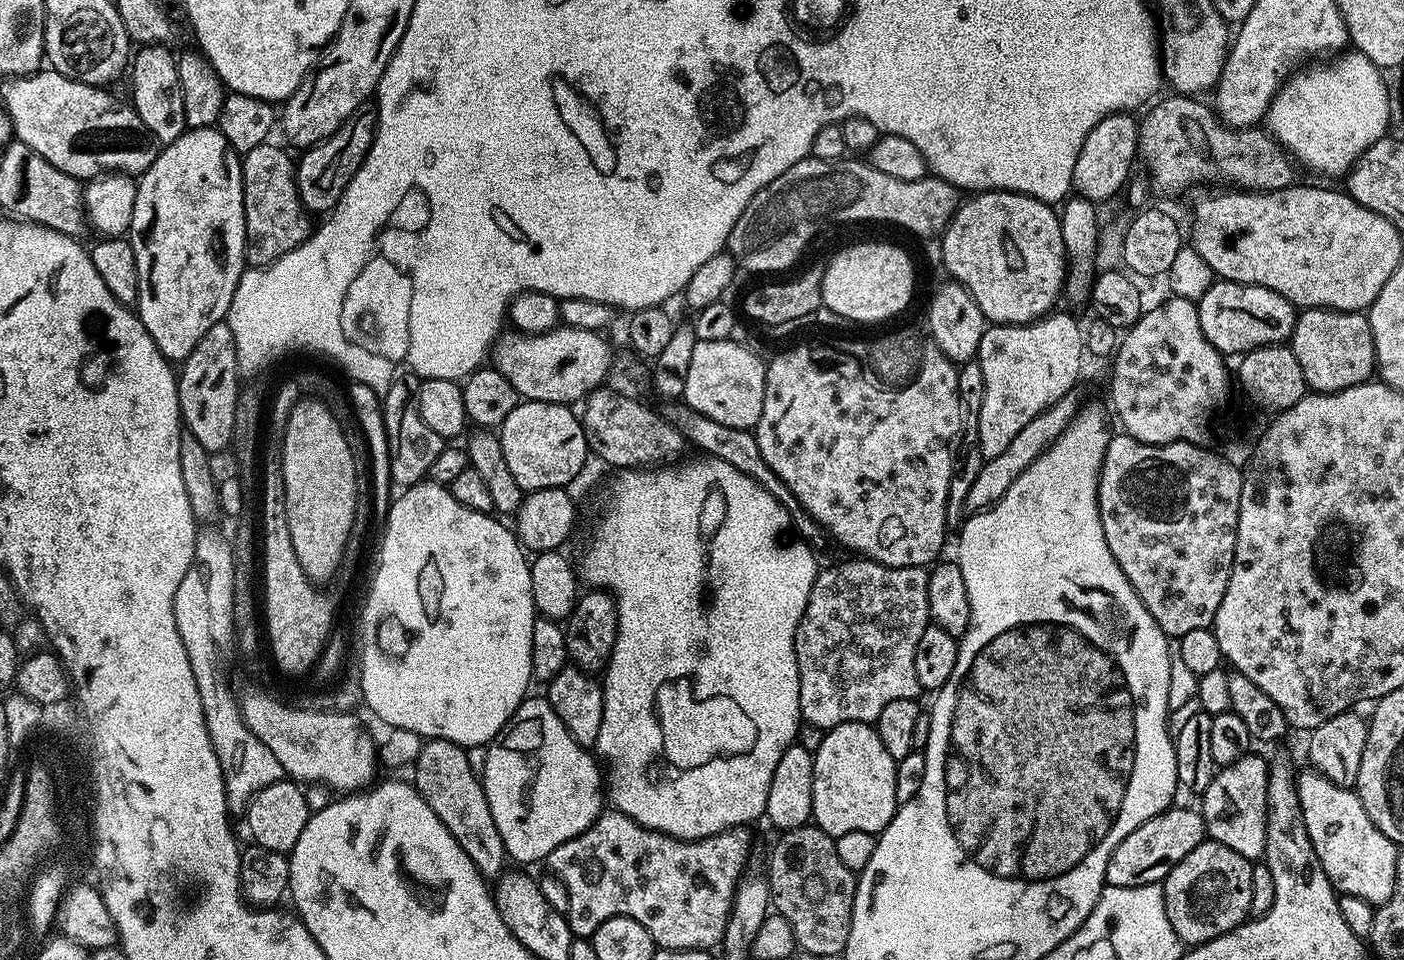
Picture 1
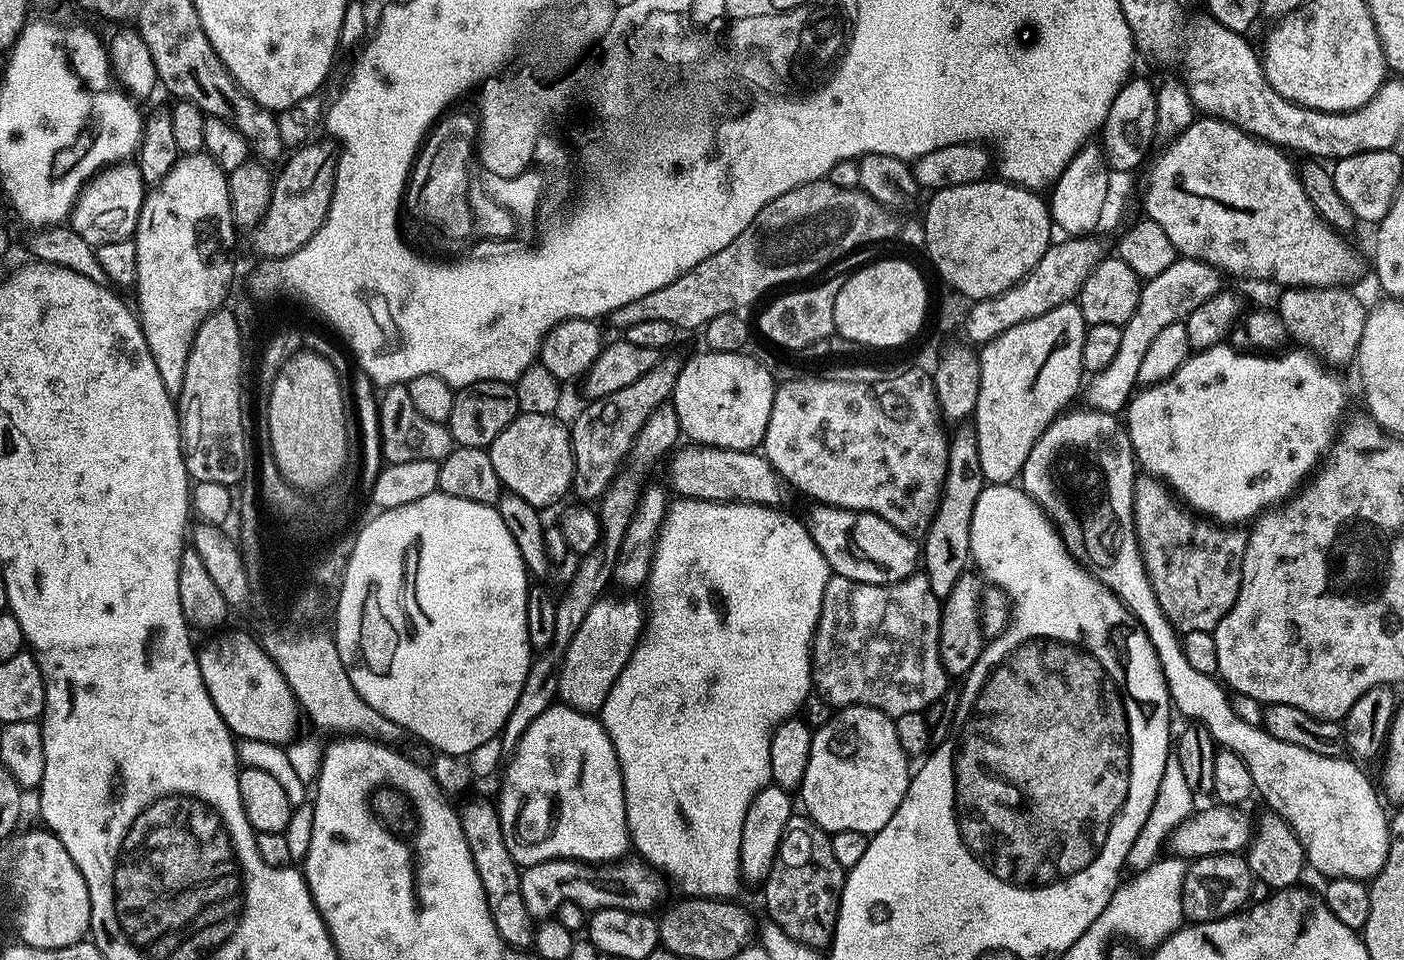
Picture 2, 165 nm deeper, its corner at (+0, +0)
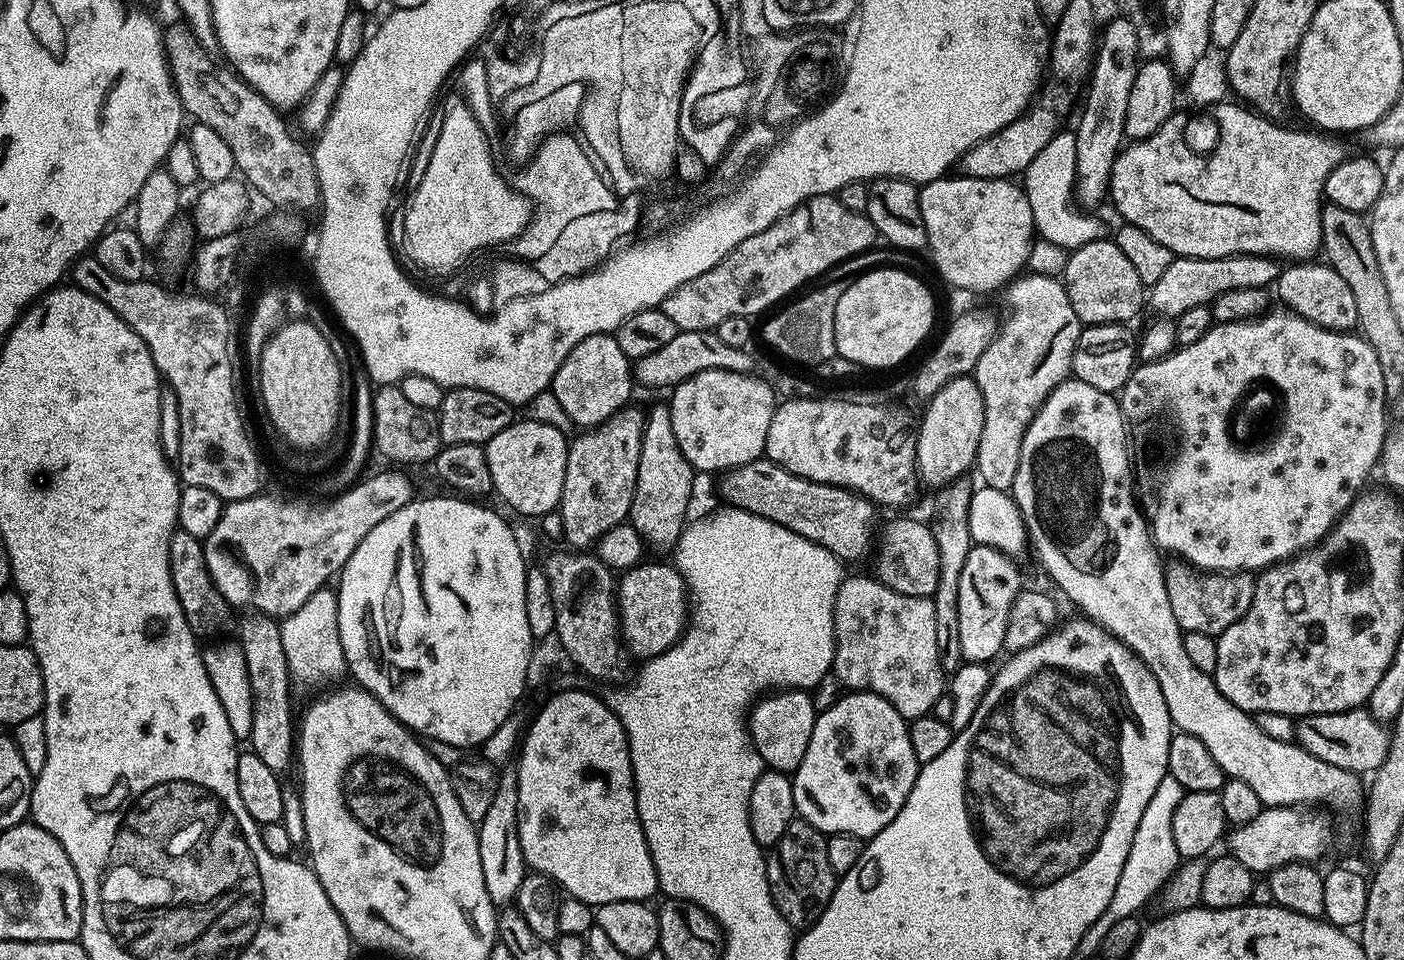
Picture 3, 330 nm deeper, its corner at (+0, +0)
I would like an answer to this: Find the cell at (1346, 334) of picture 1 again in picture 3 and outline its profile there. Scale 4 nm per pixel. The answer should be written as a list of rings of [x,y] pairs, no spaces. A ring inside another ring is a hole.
[[[1292,262],[1289,268],[1281,271],[1274,285],[1274,292],[1280,295],[1285,309],[1291,310],[1297,316],[1302,316],[1322,326],[1333,328],[1336,332],[1347,332],[1357,327],[1358,309],[1354,307],[1354,294],[1350,286],[1326,262]]]

